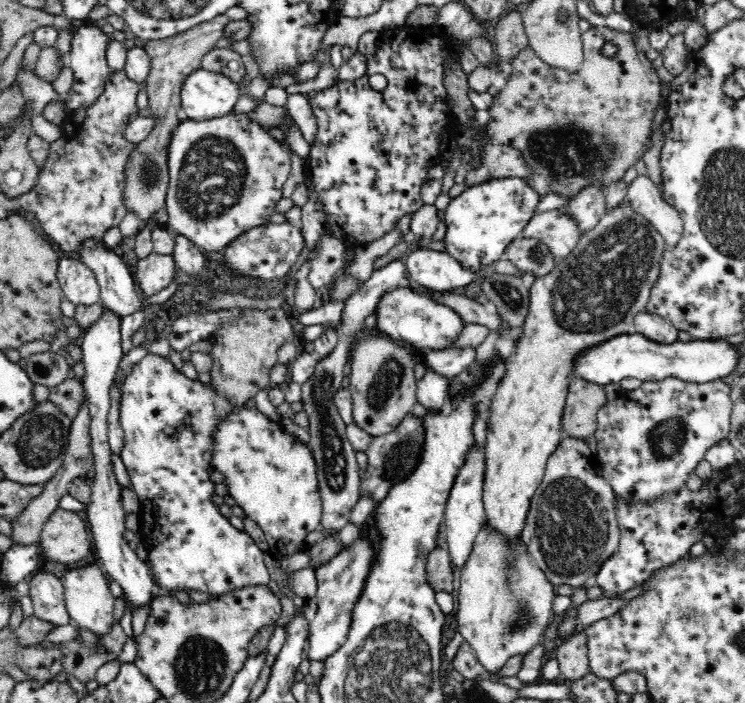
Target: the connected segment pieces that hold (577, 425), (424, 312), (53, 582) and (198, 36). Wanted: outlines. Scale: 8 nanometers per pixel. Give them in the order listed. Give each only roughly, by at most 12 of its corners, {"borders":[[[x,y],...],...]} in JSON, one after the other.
{"borders":[[[568,381],[565,436],[586,439],[606,404],[602,385]],[[411,283],[385,290],[375,332],[446,350],[465,322]],[[40,569],[29,580],[34,618],[72,624],[56,571]],[[224,14],[145,41],[154,126],[125,162],[126,208],[164,208],[182,82],[221,38]]]}

